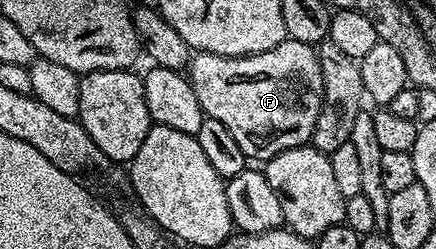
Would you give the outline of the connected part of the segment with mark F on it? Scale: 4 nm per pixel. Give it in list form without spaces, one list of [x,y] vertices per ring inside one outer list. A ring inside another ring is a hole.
[[[287,38],[280,42],[280,46],[251,56],[214,56],[210,52],[194,52],[188,65],[188,79],[192,90],[196,90],[196,98],[200,98],[203,113],[209,119],[221,122],[251,161],[265,162],[284,150],[310,144],[310,135],[320,114],[323,89],[318,53],[311,45]]]

